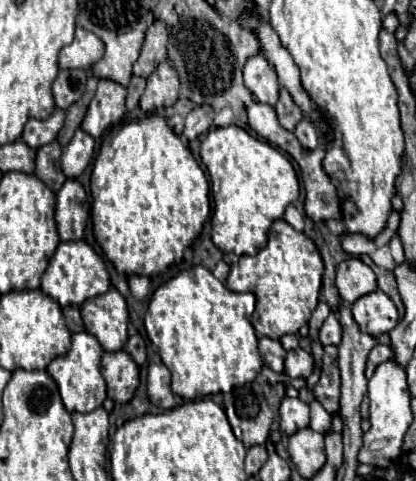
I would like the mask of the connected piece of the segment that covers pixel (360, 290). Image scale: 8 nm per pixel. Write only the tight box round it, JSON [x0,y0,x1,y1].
[337,257,377,305]

